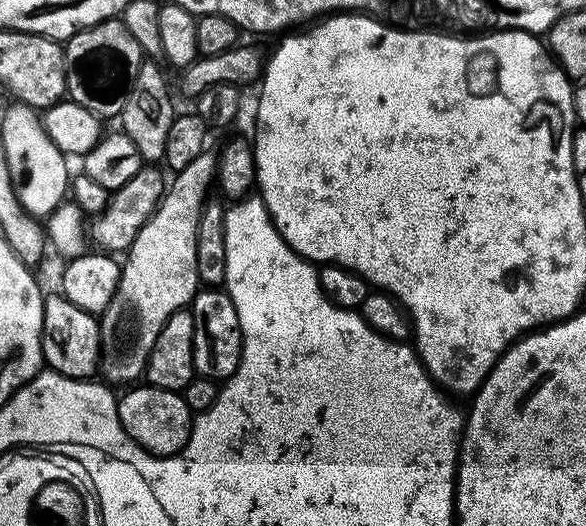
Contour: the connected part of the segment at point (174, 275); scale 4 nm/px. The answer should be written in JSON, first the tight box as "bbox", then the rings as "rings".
{"bbox":[98,149,218,387],"rings":[[[204,149],[201,151],[200,155],[194,157],[192,161],[185,165],[181,171],[175,172],[174,178],[176,180],[169,182],[167,184],[166,190],[163,194],[163,198],[159,202],[159,206],[149,216],[148,220],[141,225],[140,230],[133,237],[130,242],[130,246],[127,248],[128,251],[128,260],[123,260],[122,270],[120,272],[120,284],[116,287],[116,291],[112,295],[112,300],[108,303],[108,308],[101,312],[98,322],[100,325],[100,365],[99,372],[101,378],[111,386],[122,385],[121,387],[133,384],[137,382],[139,376],[140,378],[145,374],[148,365],[148,359],[150,353],[153,351],[154,345],[157,343],[158,333],[166,325],[168,318],[174,314],[175,311],[187,308],[191,304],[192,299],[197,293],[198,288],[201,286],[200,278],[198,277],[198,265],[196,264],[196,235],[200,231],[200,224],[202,222],[202,214],[200,215],[200,210],[204,207],[204,194],[208,191],[208,186],[213,186],[214,180],[218,175],[218,155],[217,152],[209,151],[209,149]]]}

